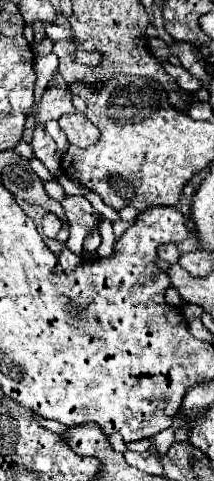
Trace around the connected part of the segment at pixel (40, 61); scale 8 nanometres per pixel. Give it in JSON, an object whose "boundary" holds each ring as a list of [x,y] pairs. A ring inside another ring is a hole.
{"boundary":[[[54,53],[37,56],[35,58],[34,70],[37,75],[37,80],[34,88],[34,103],[40,101],[47,84],[52,79],[53,73],[57,70],[58,65],[59,59]]]}

